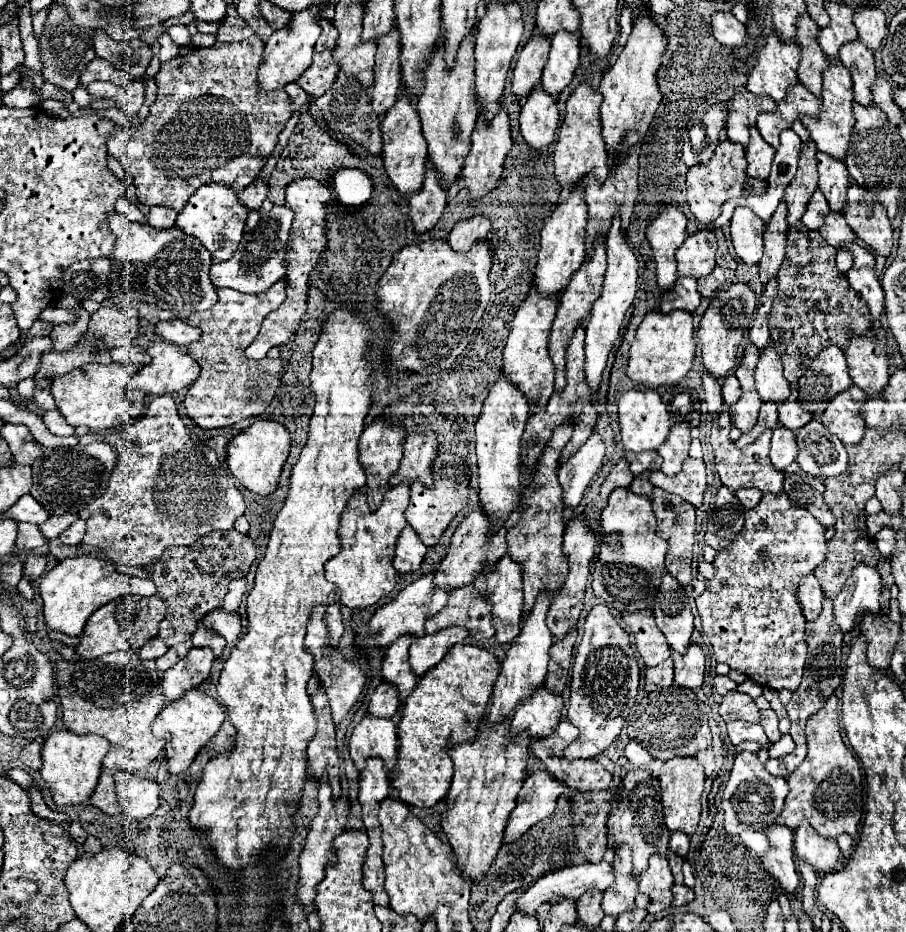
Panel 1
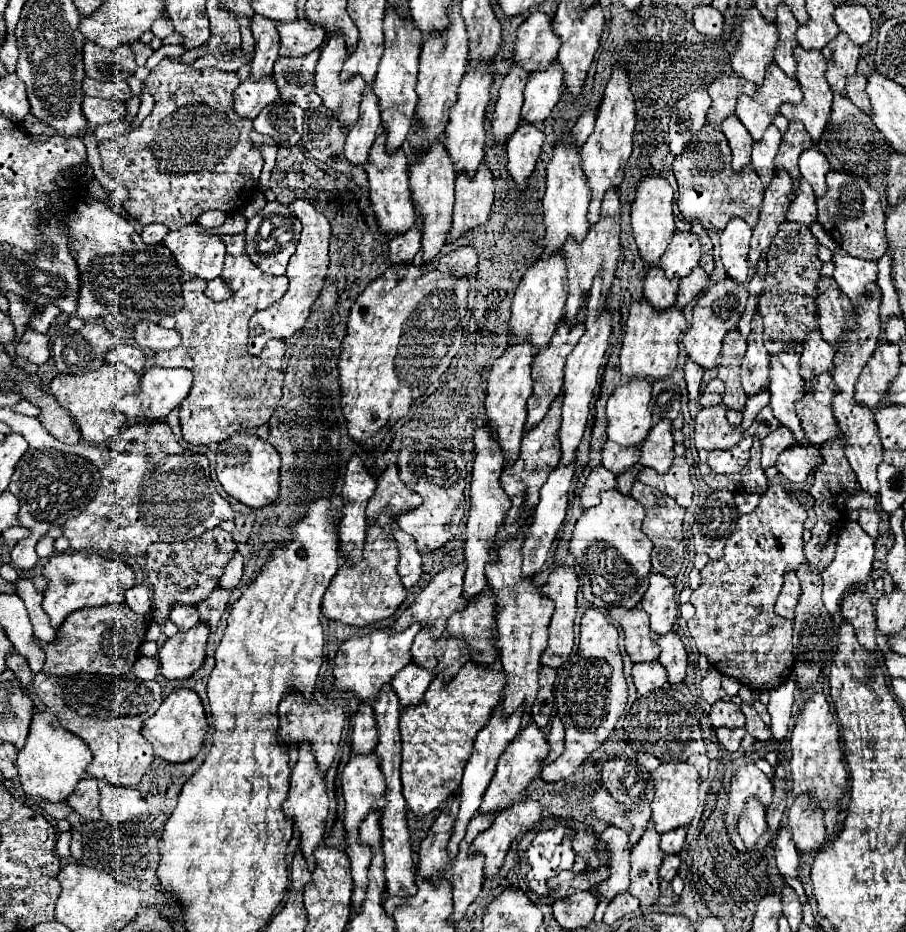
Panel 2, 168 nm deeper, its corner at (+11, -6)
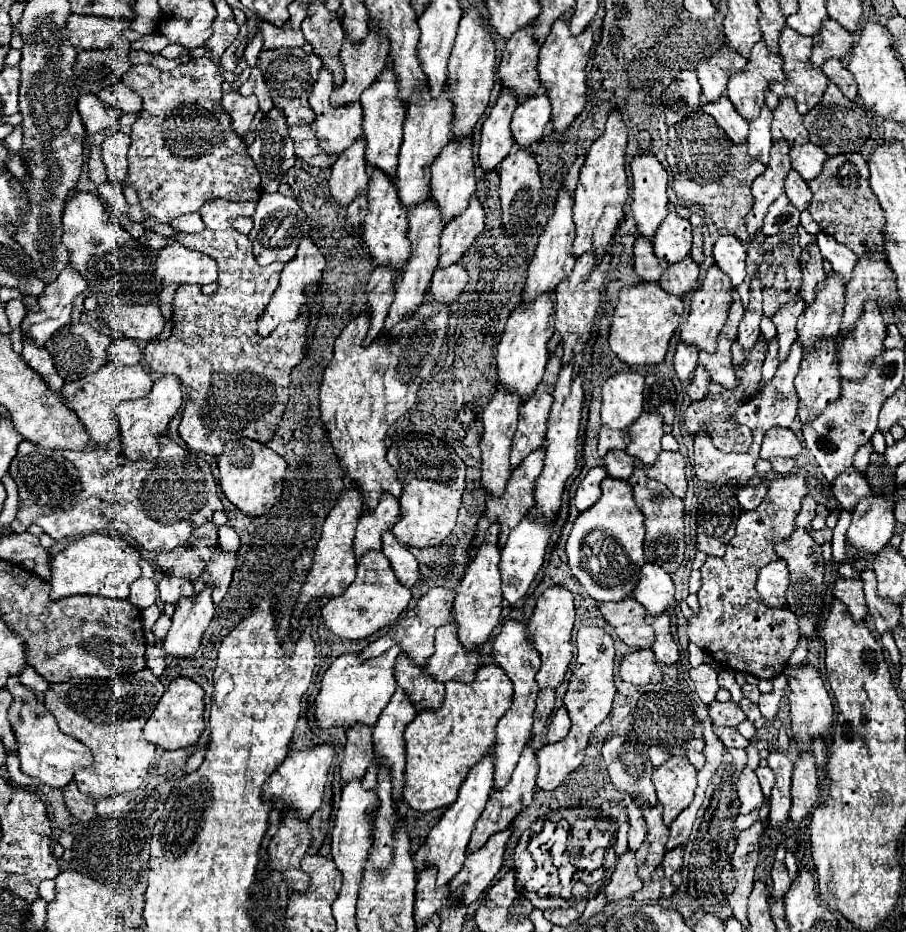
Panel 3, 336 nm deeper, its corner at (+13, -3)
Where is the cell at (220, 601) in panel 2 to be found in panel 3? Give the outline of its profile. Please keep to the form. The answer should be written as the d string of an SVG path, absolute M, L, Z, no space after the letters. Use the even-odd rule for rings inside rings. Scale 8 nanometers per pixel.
M217 549L211 563L207 565L207 571L203 571L199 581L193 583L195 593L201 593L203 589L211 587L213 589L213 603L217 605L225 597L225 593L229 589L233 569L235 569L235 555L223 553L221 549Z

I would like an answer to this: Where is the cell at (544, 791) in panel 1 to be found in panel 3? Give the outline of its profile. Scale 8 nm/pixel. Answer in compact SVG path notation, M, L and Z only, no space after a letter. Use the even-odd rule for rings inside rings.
M513 827L493 833L481 849L467 853L461 871L451 879L451 889L465 885L465 891L463 891L465 905L471 905L475 899L479 899L483 891L489 887L489 883L495 879L497 871L501 869L503 851L511 837L511 831Z

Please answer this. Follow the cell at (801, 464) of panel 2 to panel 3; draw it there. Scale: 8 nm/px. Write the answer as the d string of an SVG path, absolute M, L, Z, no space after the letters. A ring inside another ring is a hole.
M783 457L771 459L771 465L773 465L773 471L775 473L781 473L781 475L789 475L797 467L795 459L783 459Z

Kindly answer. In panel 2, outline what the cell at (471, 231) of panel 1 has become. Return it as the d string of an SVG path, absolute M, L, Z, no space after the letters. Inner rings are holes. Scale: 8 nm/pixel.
M471 246L459 248L457 252L451 252L447 256L443 256L439 260L439 268L441 272L453 272L453 276L463 278L469 276L477 266L477 252Z

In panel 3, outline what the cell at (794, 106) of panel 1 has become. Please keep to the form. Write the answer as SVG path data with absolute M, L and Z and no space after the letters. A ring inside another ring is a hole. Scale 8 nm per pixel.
M759 41L751 49L747 69L743 73L731 75L727 97L743 119L753 121L759 117L761 107L765 105L765 93L775 81L785 81L783 59L779 55L771 55L765 43Z

